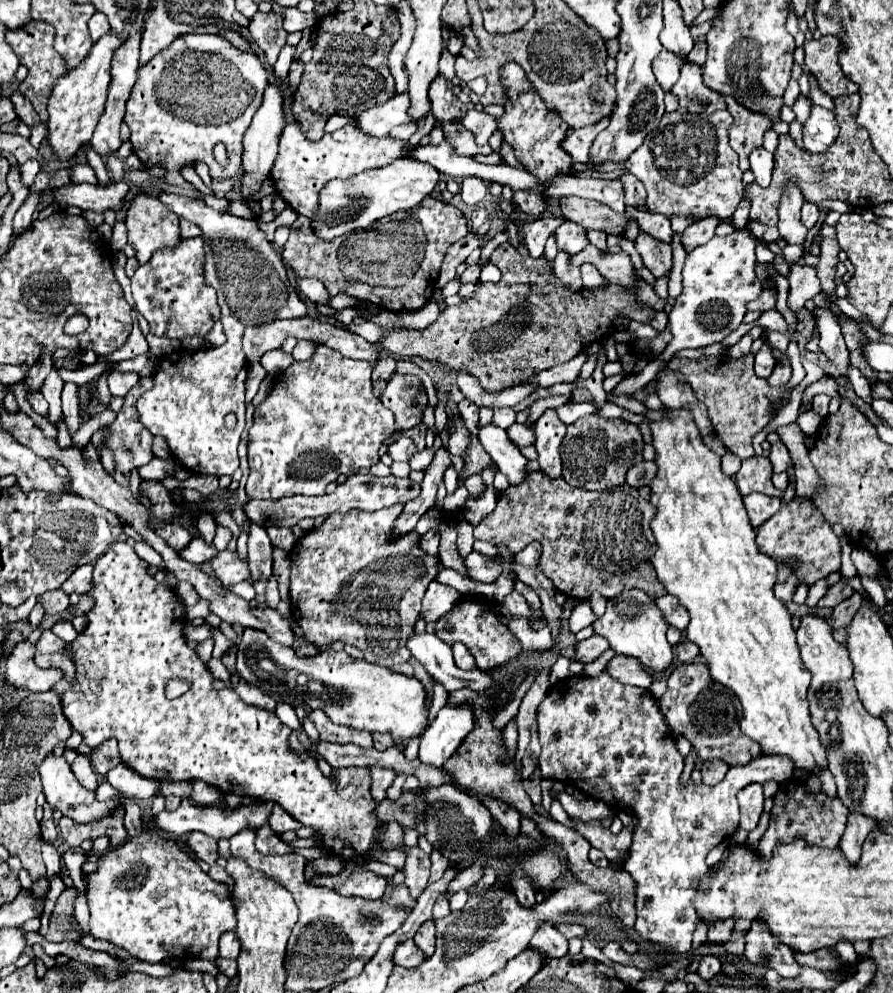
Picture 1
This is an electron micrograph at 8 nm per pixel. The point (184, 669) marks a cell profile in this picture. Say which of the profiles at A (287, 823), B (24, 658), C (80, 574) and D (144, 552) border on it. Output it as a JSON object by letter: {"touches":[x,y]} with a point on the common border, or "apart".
{"A":{"touches":[289,813]},"B":{"touches":[56,682]},"C":{"touches":[91,579]},"D":{"touches":[139,556]}}

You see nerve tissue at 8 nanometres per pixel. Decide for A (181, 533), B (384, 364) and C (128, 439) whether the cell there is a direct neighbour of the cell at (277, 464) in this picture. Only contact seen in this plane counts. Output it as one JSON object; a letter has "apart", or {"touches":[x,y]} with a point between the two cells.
{"A":"apart","B":{"touches":[372,383]},"C":"apart"}

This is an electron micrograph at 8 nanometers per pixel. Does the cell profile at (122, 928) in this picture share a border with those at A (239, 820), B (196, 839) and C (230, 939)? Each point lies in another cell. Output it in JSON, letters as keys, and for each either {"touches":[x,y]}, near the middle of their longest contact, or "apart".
{"A":{"touches":[170,837]},"B":{"touches":[190,854]},"C":{"touches":[219,939]}}

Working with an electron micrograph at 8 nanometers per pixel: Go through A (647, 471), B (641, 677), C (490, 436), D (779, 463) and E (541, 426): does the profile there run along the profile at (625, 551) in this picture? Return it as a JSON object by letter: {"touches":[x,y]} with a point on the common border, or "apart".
{"A":{"touches":[631,486]},"B":"apart","C":{"touches":[522,482]},"D":"apart","E":{"touches":[549,476]}}

